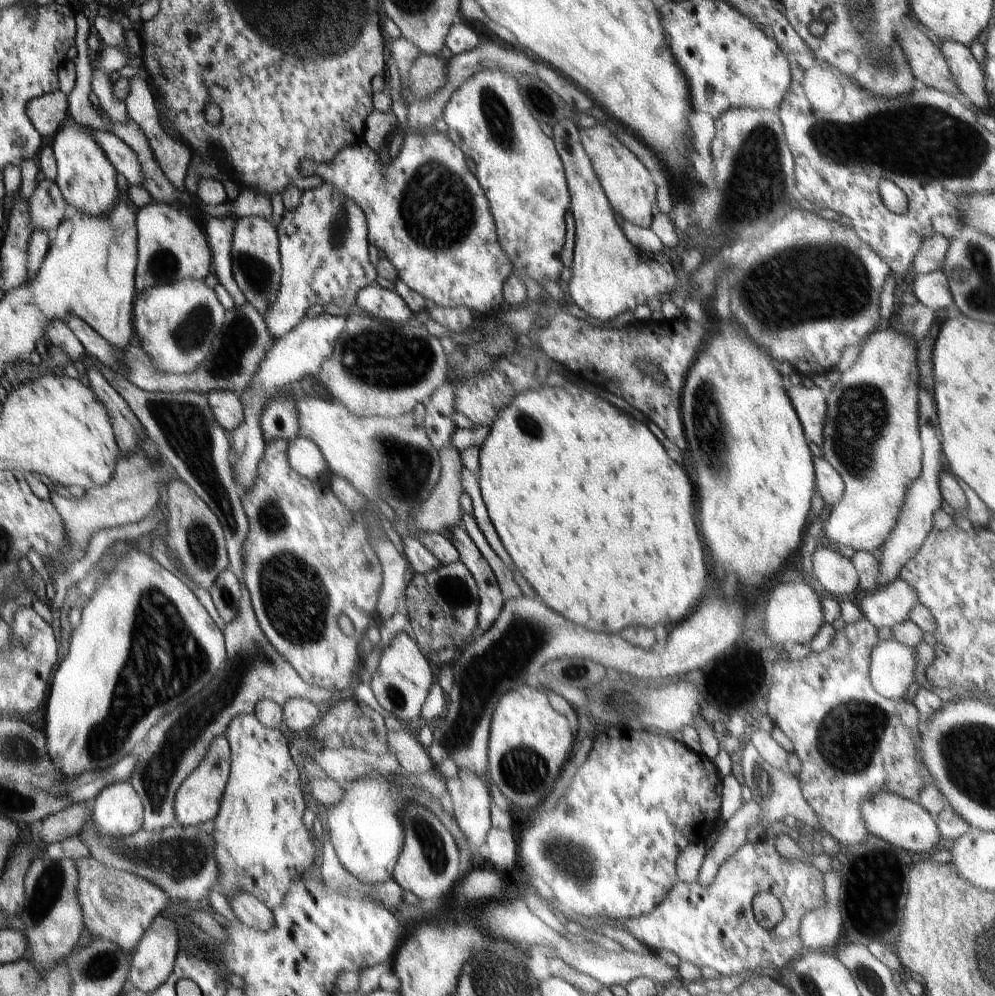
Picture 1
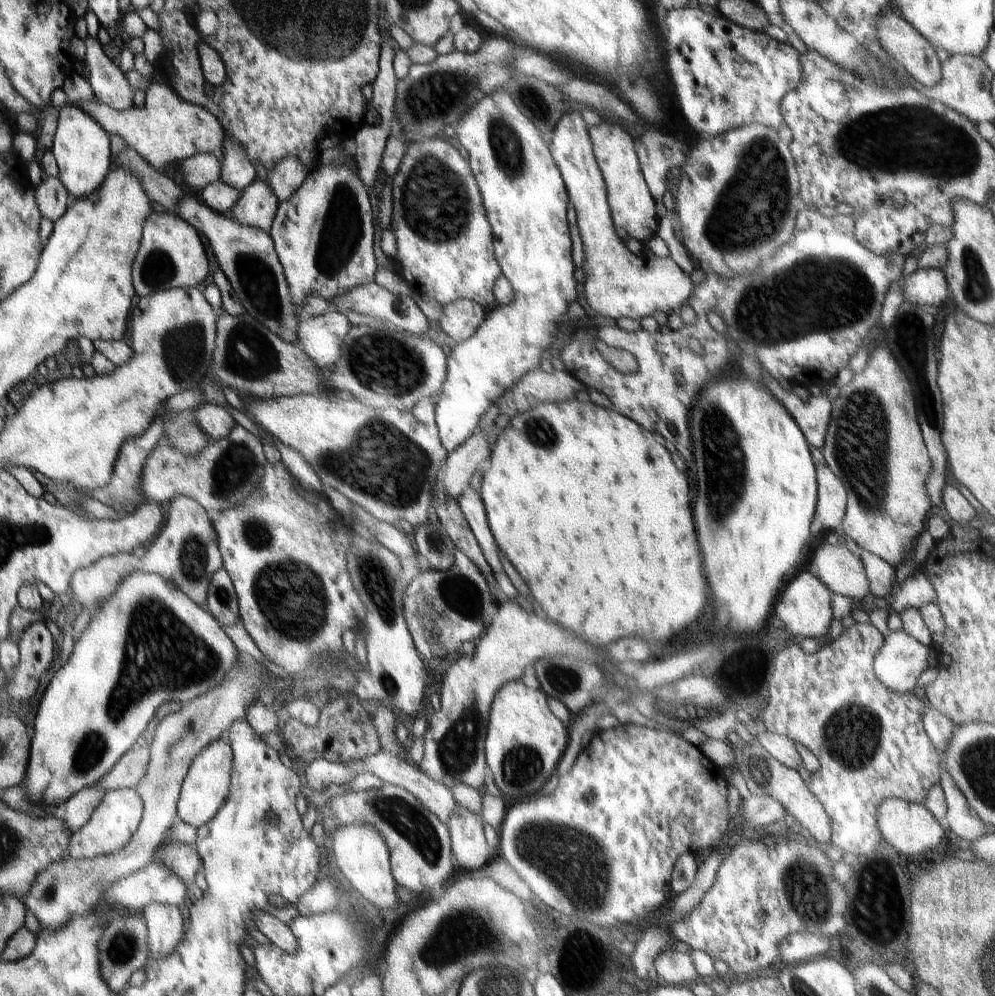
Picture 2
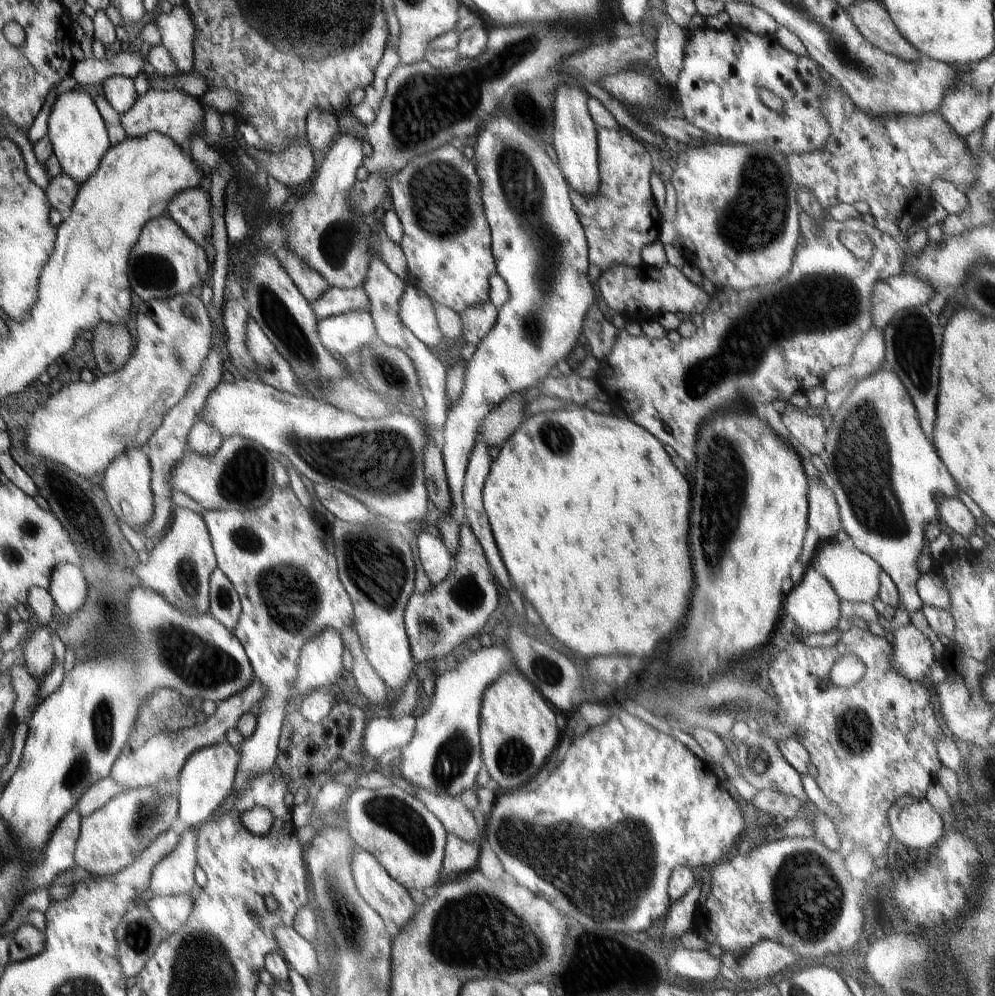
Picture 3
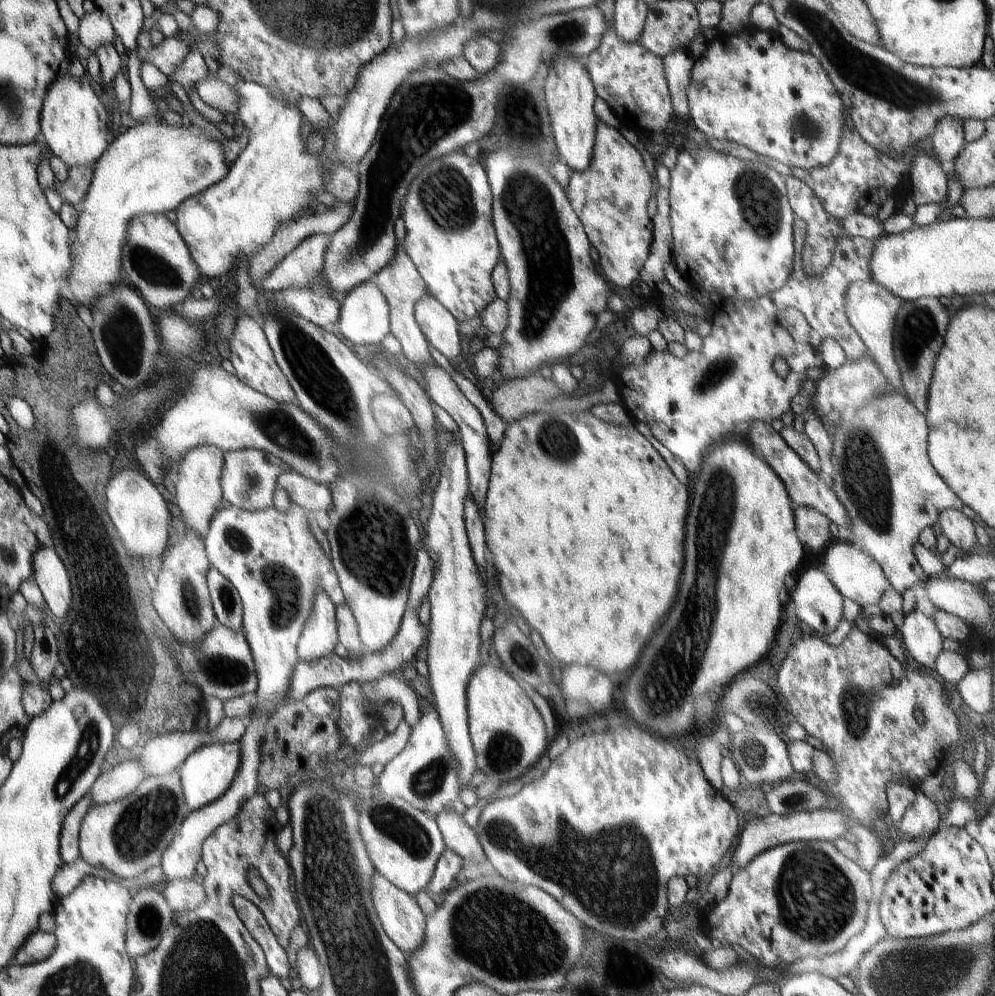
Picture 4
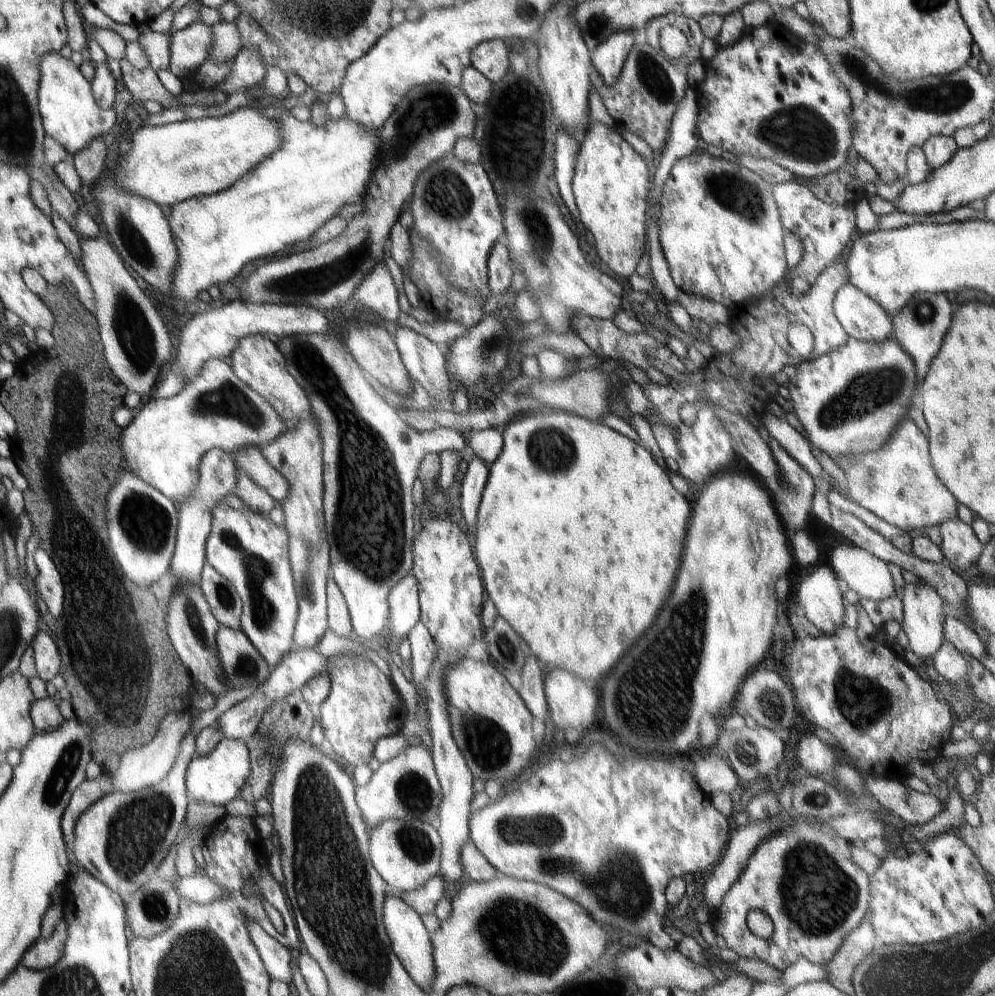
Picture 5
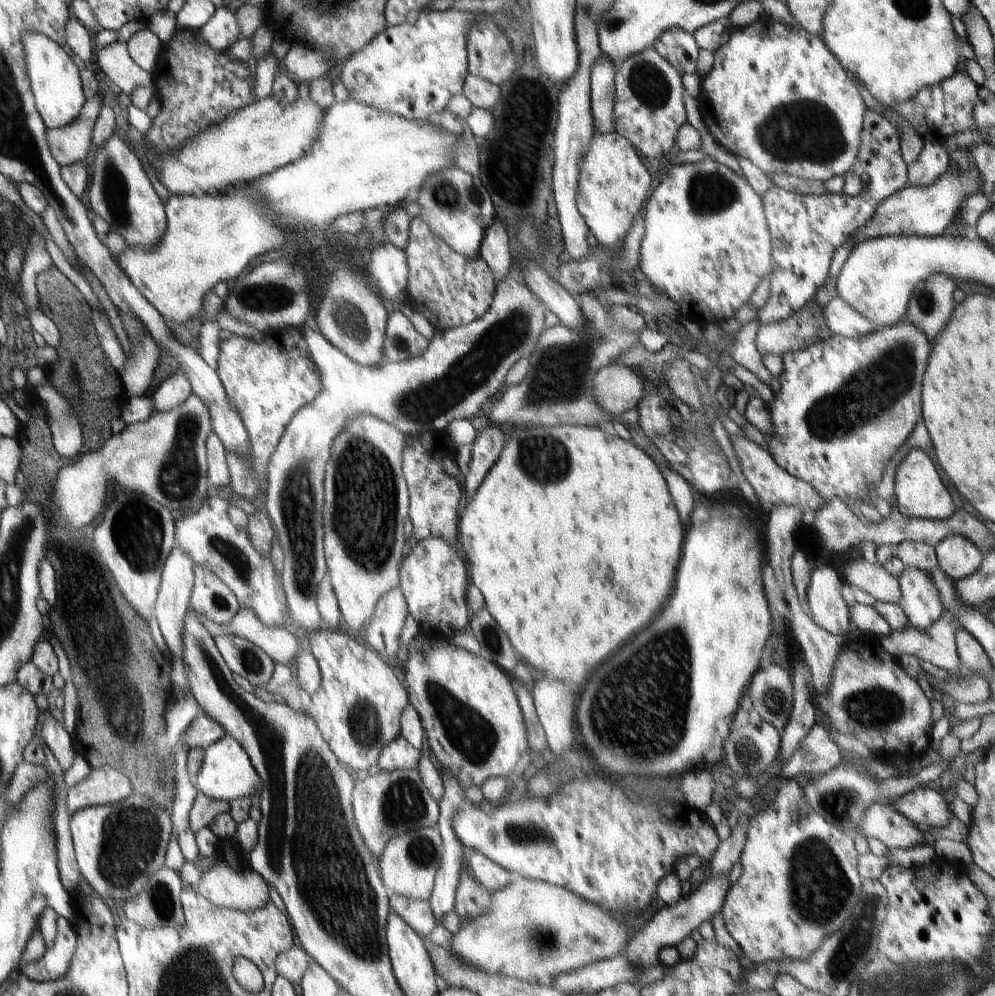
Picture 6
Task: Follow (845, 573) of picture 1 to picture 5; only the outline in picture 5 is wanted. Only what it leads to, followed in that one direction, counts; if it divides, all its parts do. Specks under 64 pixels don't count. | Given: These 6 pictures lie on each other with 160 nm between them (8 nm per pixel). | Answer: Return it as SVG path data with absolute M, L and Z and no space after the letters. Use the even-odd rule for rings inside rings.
M842 544L834 549L832 558L828 560L828 565L840 583L848 590L856 592L860 600L880 601L899 594L888 569L888 563L872 556L866 550Z

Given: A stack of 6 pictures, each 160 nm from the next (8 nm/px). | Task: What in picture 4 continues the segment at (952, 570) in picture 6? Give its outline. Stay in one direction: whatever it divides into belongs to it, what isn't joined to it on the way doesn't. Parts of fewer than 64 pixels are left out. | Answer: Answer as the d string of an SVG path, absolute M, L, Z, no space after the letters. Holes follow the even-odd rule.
M945 509L939 514L941 533L950 541L952 546L959 548L966 554L974 551L978 540L973 523L966 516L955 509Z

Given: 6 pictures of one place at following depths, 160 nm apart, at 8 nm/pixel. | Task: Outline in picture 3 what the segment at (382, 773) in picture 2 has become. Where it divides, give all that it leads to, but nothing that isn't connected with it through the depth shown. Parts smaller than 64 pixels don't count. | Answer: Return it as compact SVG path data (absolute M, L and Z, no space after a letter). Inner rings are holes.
M414 789L416 797L443 824L448 835L457 836L467 843L474 843L479 828L474 822L473 812L469 811L459 797L437 795L430 791Z

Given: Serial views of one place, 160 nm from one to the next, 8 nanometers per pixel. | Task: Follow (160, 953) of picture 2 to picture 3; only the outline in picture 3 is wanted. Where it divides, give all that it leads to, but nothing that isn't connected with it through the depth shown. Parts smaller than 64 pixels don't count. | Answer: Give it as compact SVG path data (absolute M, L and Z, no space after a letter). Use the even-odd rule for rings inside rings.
M180 893L177 895L147 896L146 903L166 936L186 925L188 916L192 914L194 899L195 897L191 896L190 893Z

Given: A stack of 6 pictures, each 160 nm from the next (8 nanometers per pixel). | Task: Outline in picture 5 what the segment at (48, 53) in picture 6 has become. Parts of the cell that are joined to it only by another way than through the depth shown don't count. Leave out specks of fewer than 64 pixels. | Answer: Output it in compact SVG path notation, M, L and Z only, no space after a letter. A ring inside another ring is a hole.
M59 52L44 54L40 58L40 86L38 107L45 135L76 155L94 138L105 137L112 129L120 112L115 108L100 108L92 95L91 83L80 73L72 60L67 60Z

